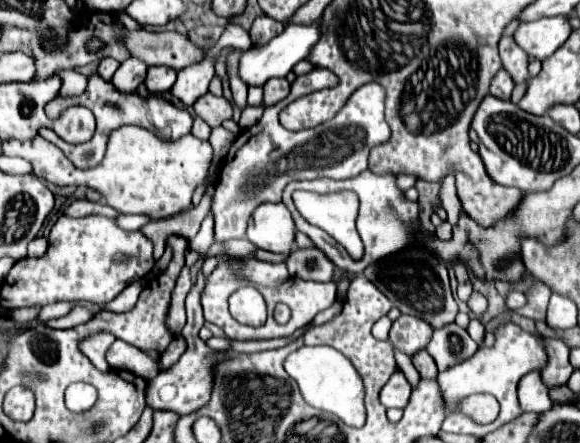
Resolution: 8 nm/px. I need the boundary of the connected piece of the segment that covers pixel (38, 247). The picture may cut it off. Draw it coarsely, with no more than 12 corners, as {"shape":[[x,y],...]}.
{"shape":[[35,238],[27,246],[29,258],[47,252],[47,238]]}

